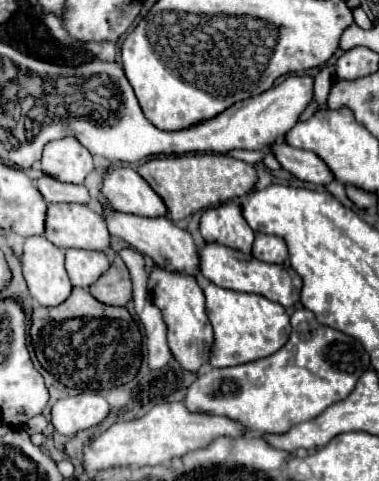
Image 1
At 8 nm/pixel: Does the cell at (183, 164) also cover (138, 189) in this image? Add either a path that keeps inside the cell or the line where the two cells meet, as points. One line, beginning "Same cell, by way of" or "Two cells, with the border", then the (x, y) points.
Two cells, with the border (136, 167), (137, 173), (147, 181), (151, 189), (165, 203), (167, 208), (165, 216)

